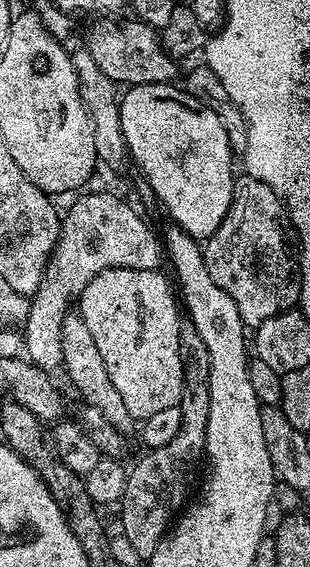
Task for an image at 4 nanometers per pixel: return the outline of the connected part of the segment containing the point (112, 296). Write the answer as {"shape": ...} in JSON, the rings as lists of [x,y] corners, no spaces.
{"shape":[[[129,268],[102,270],[102,274],[95,276],[78,297],[78,314],[86,322],[86,330],[90,330],[90,338],[94,338],[98,354],[102,354],[102,362],[106,362],[110,382],[114,382],[126,410],[130,410],[136,422],[143,422],[150,418],[150,414],[177,407],[184,392],[184,362],[180,352],[181,309],[173,285],[172,288],[168,285],[162,273],[160,270],[151,272]]]}

